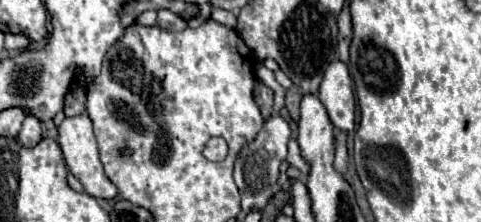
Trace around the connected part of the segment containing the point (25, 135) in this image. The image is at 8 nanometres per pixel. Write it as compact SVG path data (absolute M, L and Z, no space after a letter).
M27 114L25 120L23 120L23 128L21 128L17 140L19 140L23 146L35 146L41 138L43 138L43 136L41 136L39 120L37 120L33 114Z

